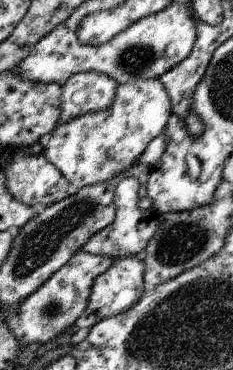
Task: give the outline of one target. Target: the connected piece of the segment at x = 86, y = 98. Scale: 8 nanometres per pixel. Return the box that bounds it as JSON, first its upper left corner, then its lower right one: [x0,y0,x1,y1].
[55,71,117,126]

